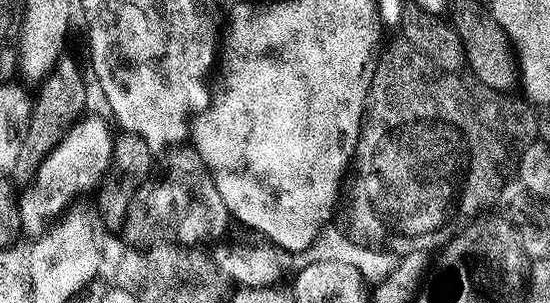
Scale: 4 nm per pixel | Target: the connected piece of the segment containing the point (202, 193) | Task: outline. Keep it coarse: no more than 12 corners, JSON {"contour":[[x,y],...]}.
{"contour":[[195,147],[131,192],[127,246],[222,238],[226,201]]}

